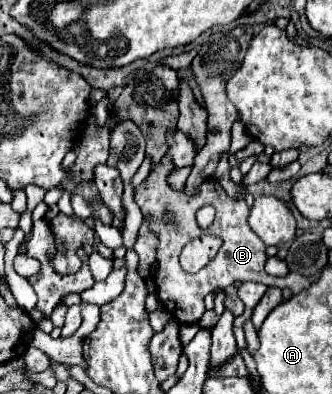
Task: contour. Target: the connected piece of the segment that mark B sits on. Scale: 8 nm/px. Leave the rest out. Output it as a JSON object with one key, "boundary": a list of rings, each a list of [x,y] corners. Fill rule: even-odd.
{"boundary":[[[161,159],[161,165],[155,167],[151,171],[151,175],[147,177],[147,181],[135,189],[135,203],[141,207],[143,215],[153,217],[151,227],[153,227],[153,233],[157,233],[157,237],[159,237],[157,271],[153,275],[153,279],[157,283],[157,297],[159,297],[161,305],[177,321],[197,323],[205,311],[205,305],[203,305],[205,295],[217,287],[221,287],[221,289],[233,287],[237,281],[255,281],[255,283],[263,283],[267,287],[291,289],[293,295],[313,283],[313,279],[309,279],[309,277],[305,279],[305,275],[299,275],[299,273],[292,271],[284,277],[267,275],[263,269],[265,259],[267,259],[265,257],[265,243],[253,233],[253,229],[247,223],[249,209],[247,209],[245,201],[235,201],[235,199],[227,197],[227,193],[221,189],[221,185],[215,179],[209,179],[207,183],[203,183],[199,193],[191,195],[191,197],[183,195],[183,191],[173,191],[167,185],[167,175],[171,169],[173,169],[171,163]],[[203,205],[213,205],[217,211],[213,225],[205,231],[199,229],[199,225],[195,221],[195,213]],[[201,233],[209,233],[209,235],[219,237],[223,241],[223,245],[221,245],[217,257],[211,259],[199,273],[185,273],[183,267],[179,265],[179,253],[191,241],[191,237],[199,237]]]}

